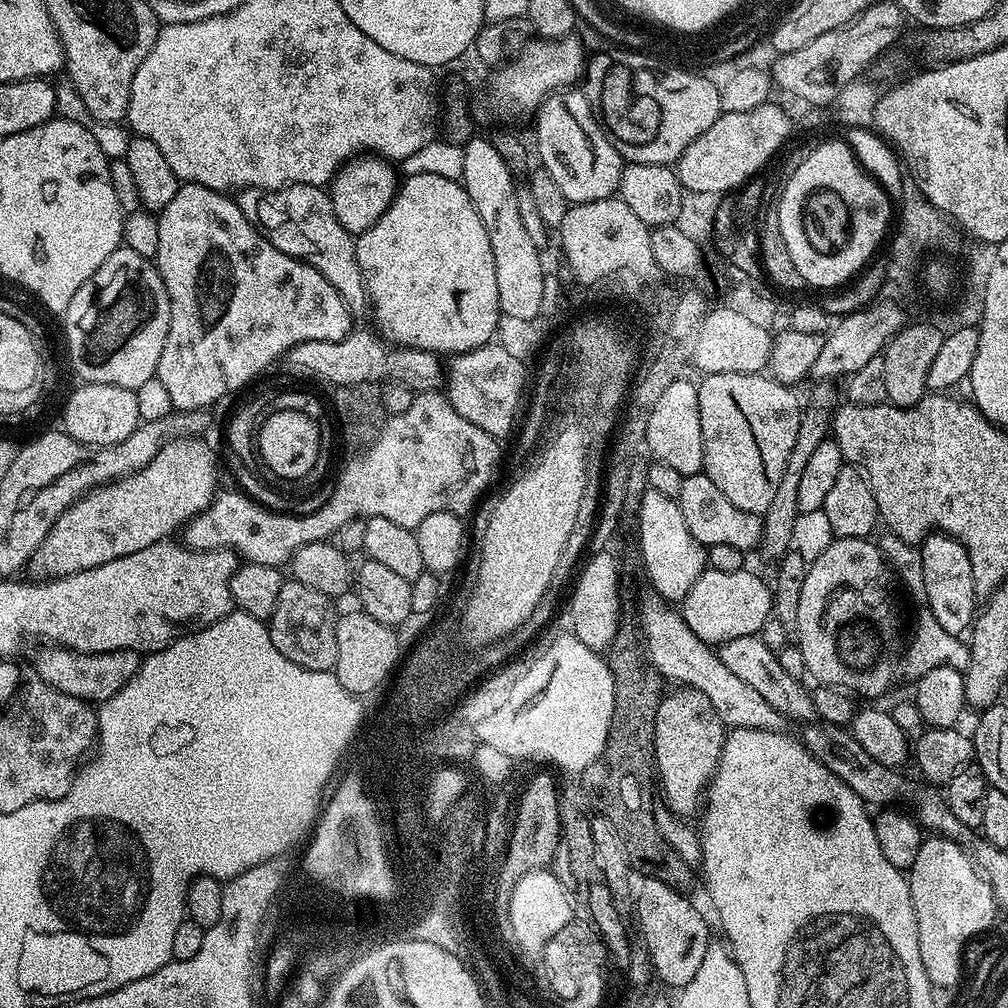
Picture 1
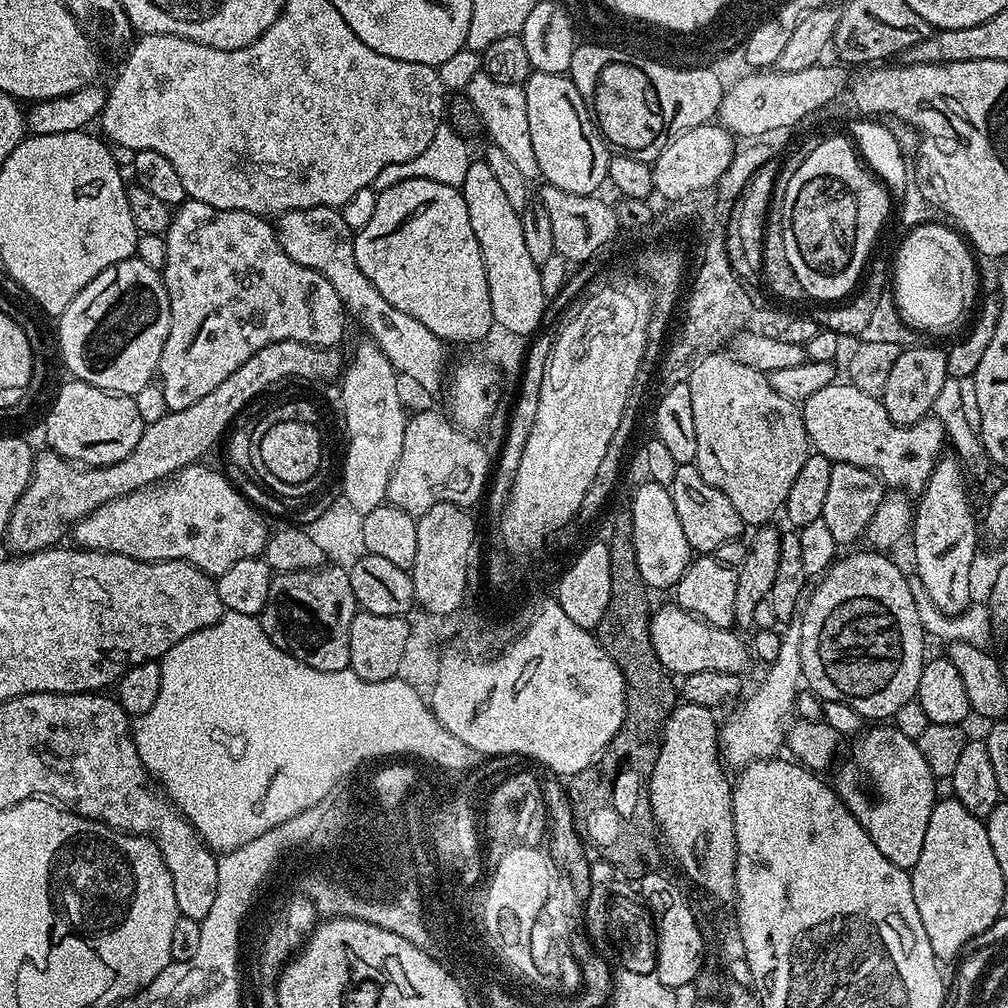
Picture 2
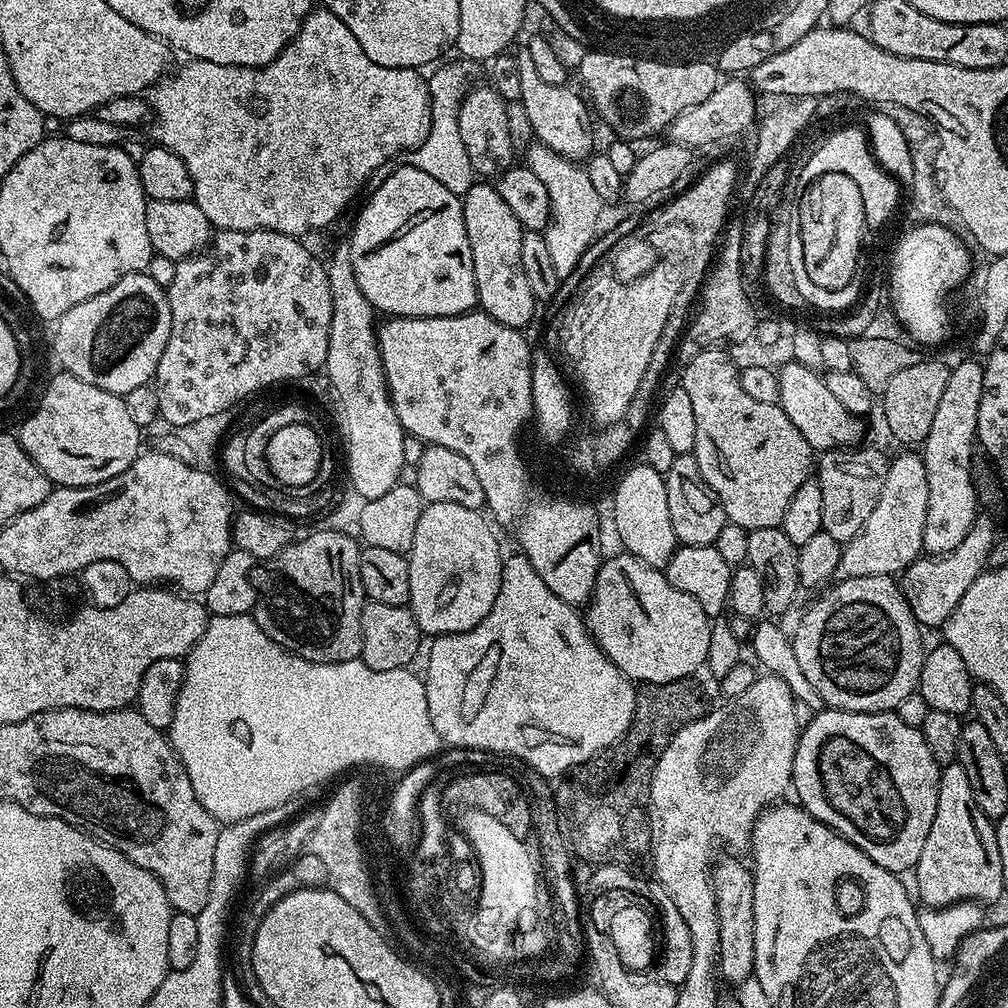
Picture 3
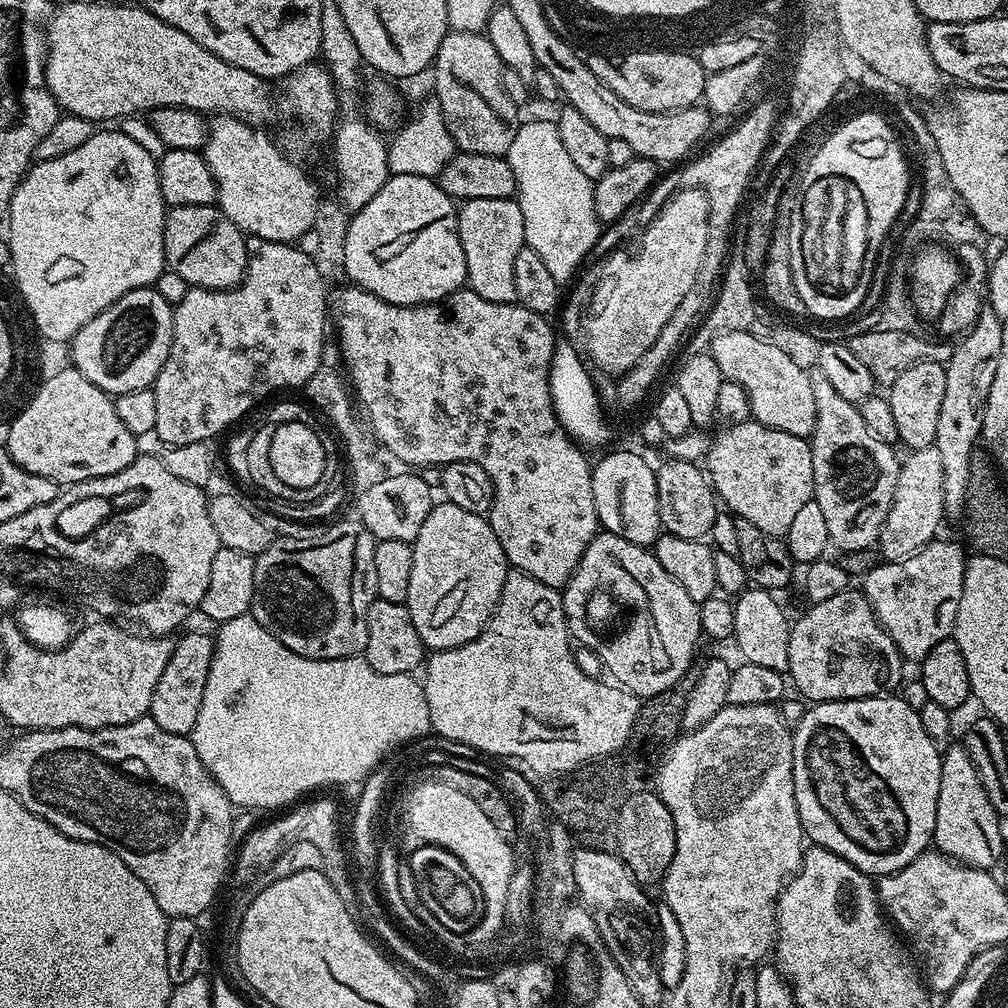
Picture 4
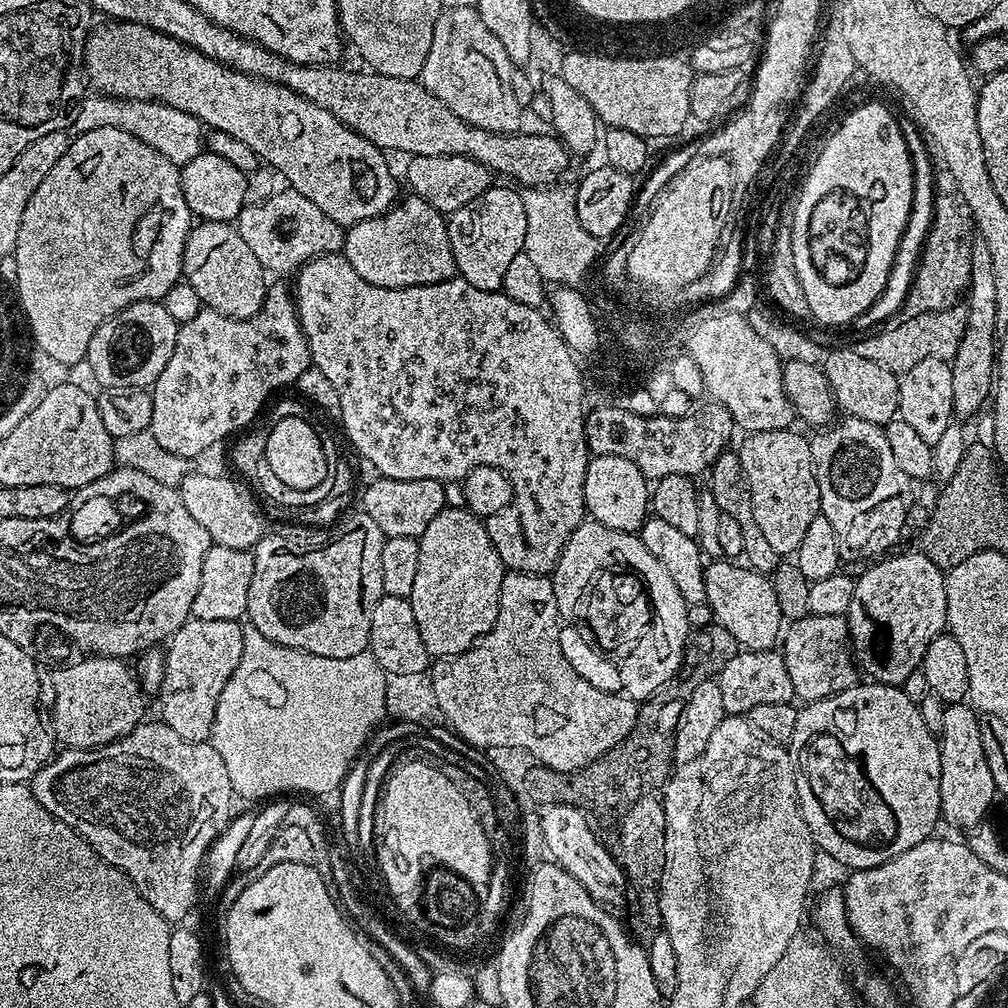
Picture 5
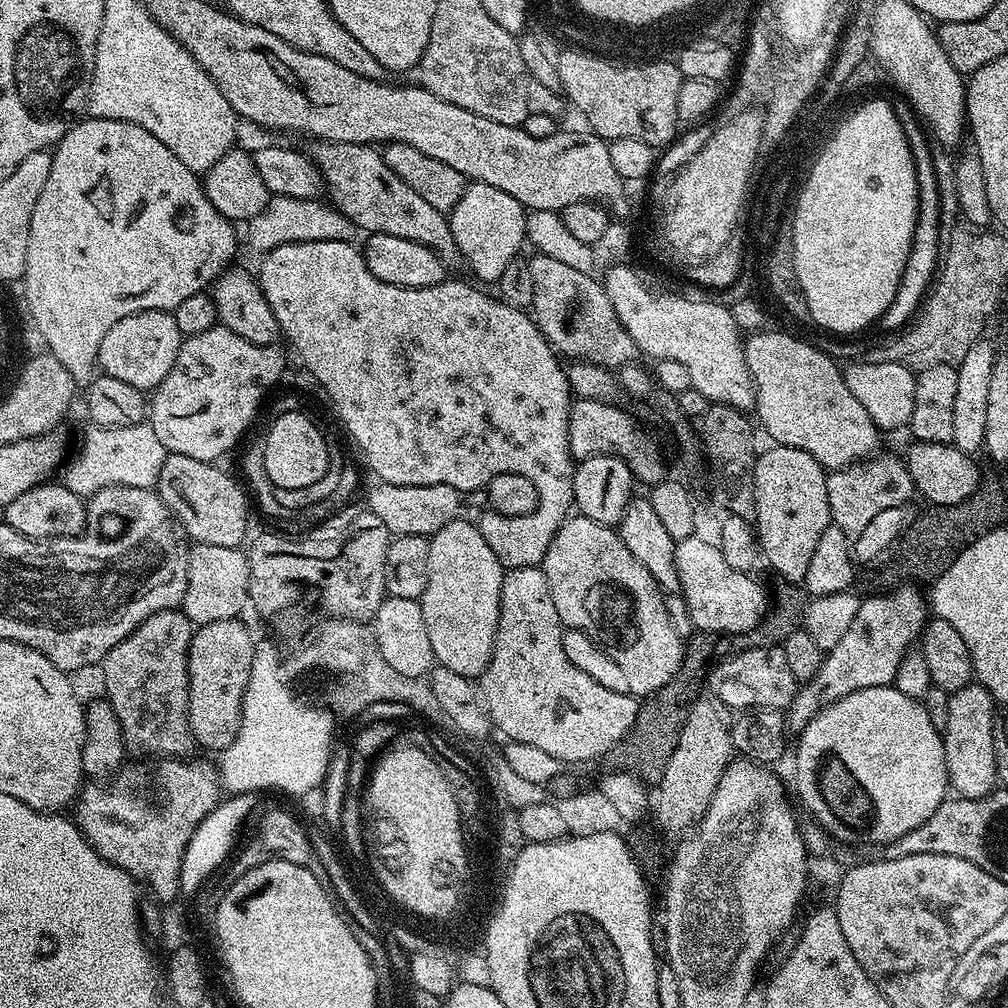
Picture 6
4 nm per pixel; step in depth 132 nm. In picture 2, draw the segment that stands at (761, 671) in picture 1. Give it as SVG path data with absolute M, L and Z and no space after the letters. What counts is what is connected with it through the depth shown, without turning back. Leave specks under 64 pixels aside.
M669 606L651 613L650 629L652 645L656 651L658 662L669 674L683 678L690 674L698 674L702 670L722 670L723 672L743 673L743 668L750 660L750 648L735 636L735 631L707 624L698 620L682 608Z

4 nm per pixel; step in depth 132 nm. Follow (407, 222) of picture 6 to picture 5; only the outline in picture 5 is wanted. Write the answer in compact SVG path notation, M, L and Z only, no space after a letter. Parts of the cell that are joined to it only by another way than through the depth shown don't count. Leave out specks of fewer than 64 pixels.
M109 19L108 24L97 23L95 27L89 31L87 40L84 41L84 75L87 83L97 88L99 95L104 98L115 98L118 100L155 100L158 104L165 104L176 110L182 110L186 114L190 114L194 118L198 118L201 124L209 129L225 132L226 134L234 134L234 138L238 138L238 142L243 142L245 146L250 146L250 150L254 150L254 154L258 154L258 158L265 165L268 164L276 172L284 175L283 182L289 189L298 191L305 198L310 198L334 222L341 226L351 226L369 220L375 216L380 216L388 211L393 204L397 203L396 196L396 180L392 177L392 168L388 165L389 157L378 146L374 146L366 138L362 138L354 130L350 130L338 118L334 118L334 114L330 114L330 110L326 110L322 106L318 106L314 100L307 100L302 94L298 94L294 90L290 90L284 84L275 84L269 80L262 80L259 76L248 76L245 72L234 70L230 66L226 66L221 60L210 58L206 54L202 54L197 48L191 48L189 44L178 42L174 38L166 34L147 28L142 24L135 24L130 20L113 20Z

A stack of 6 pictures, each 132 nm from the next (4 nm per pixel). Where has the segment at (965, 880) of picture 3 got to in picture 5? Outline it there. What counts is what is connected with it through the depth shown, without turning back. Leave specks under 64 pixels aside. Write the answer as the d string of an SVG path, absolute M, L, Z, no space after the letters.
M971 703L947 705L942 714L942 730L938 733L940 741L940 815L945 821L957 824L960 828L975 829L993 811L992 799L998 793L994 786L994 778L990 774L990 766L986 766L986 754L982 750L982 734L978 731L979 715Z

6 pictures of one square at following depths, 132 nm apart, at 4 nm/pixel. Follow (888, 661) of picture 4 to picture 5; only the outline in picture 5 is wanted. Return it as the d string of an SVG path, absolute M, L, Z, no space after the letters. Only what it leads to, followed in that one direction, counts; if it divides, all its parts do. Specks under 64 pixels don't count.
M806 615L801 620L791 621L782 636L782 651L786 670L790 670L790 682L794 682L795 699L800 702L821 700L827 696L838 694L842 690L852 688L858 682L858 664L850 651L850 635L848 622L844 616Z

